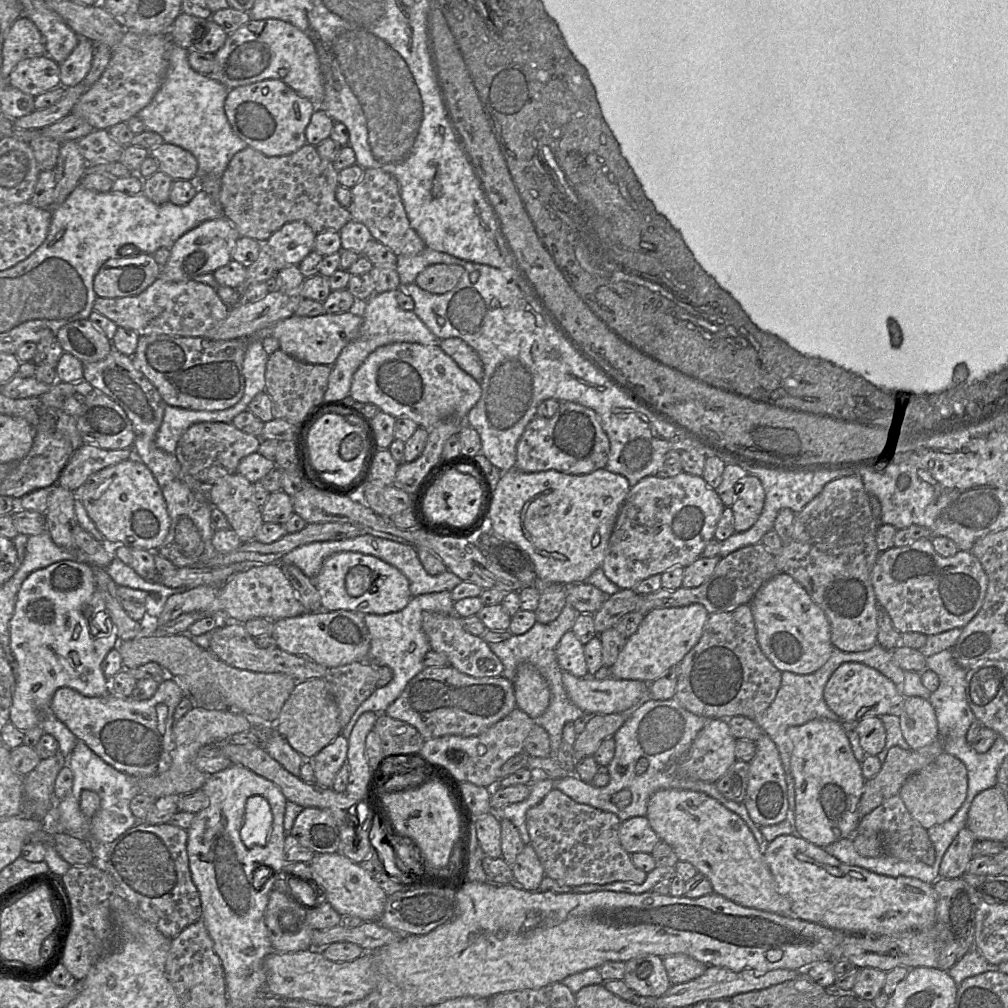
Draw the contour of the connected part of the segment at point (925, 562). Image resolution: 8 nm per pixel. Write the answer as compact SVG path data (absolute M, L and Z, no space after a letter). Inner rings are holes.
M928 538L881 552L871 571L871 582L878 606L887 611L893 626L901 634L936 635L954 628L964 628L981 609L988 589L988 576L971 551L959 550L954 556L943 557L935 551L932 540Z

